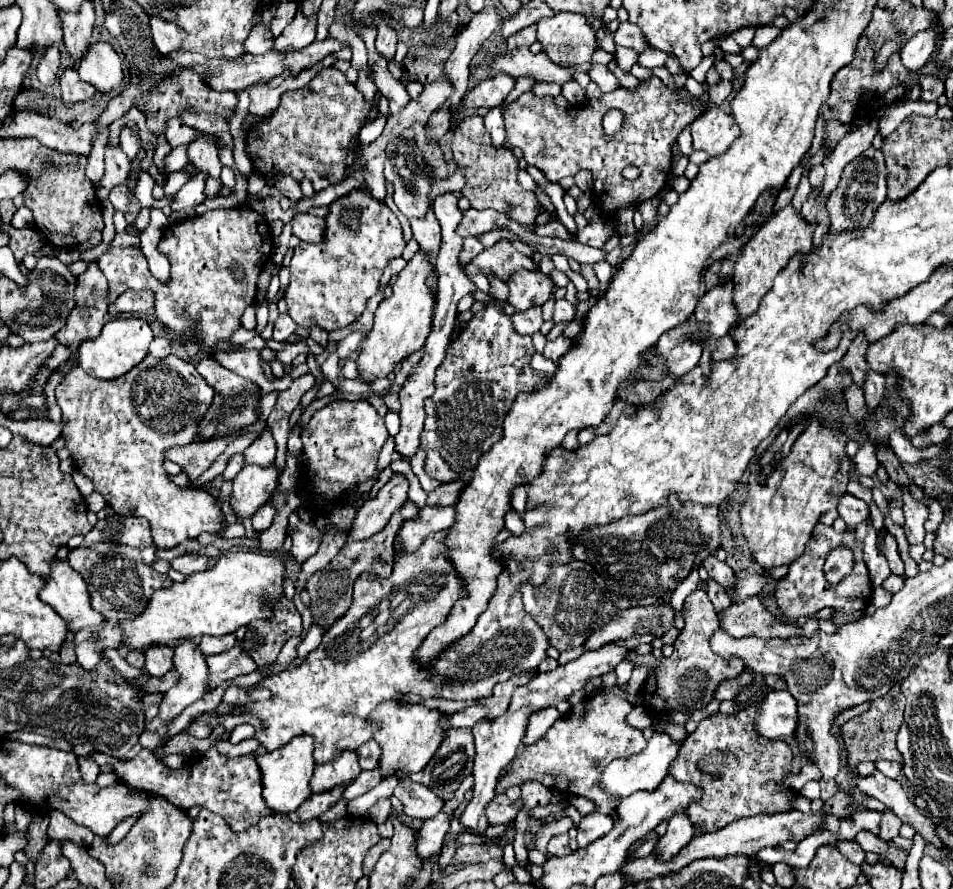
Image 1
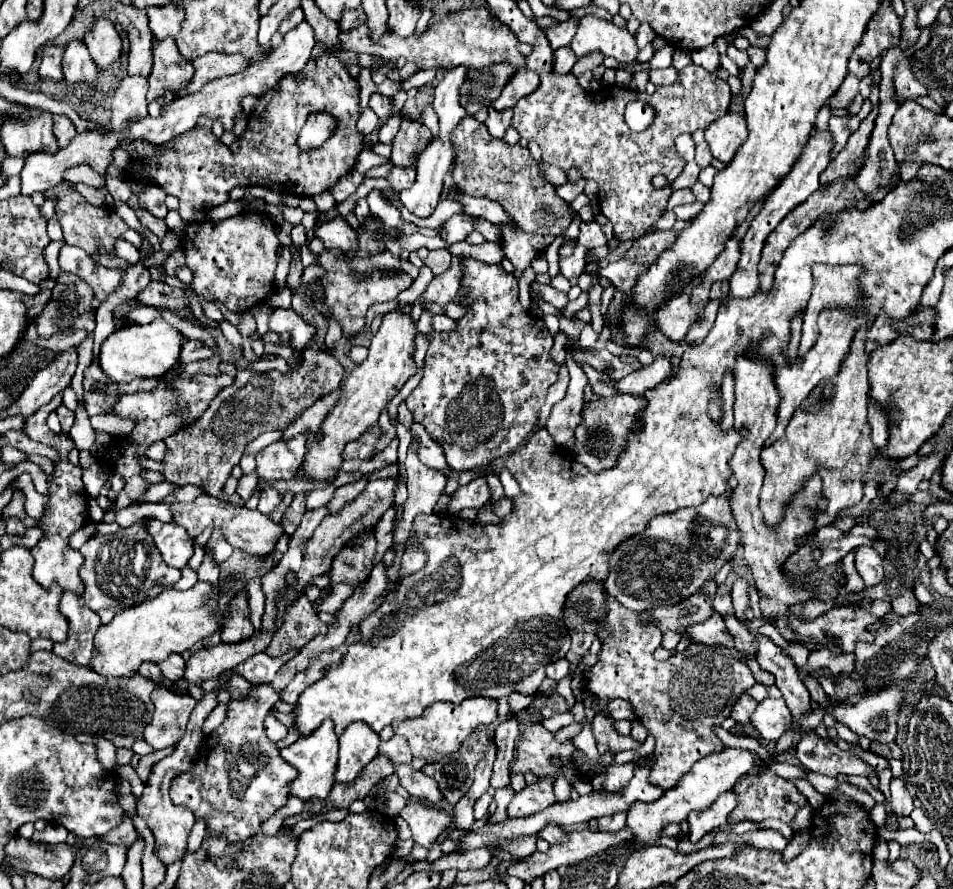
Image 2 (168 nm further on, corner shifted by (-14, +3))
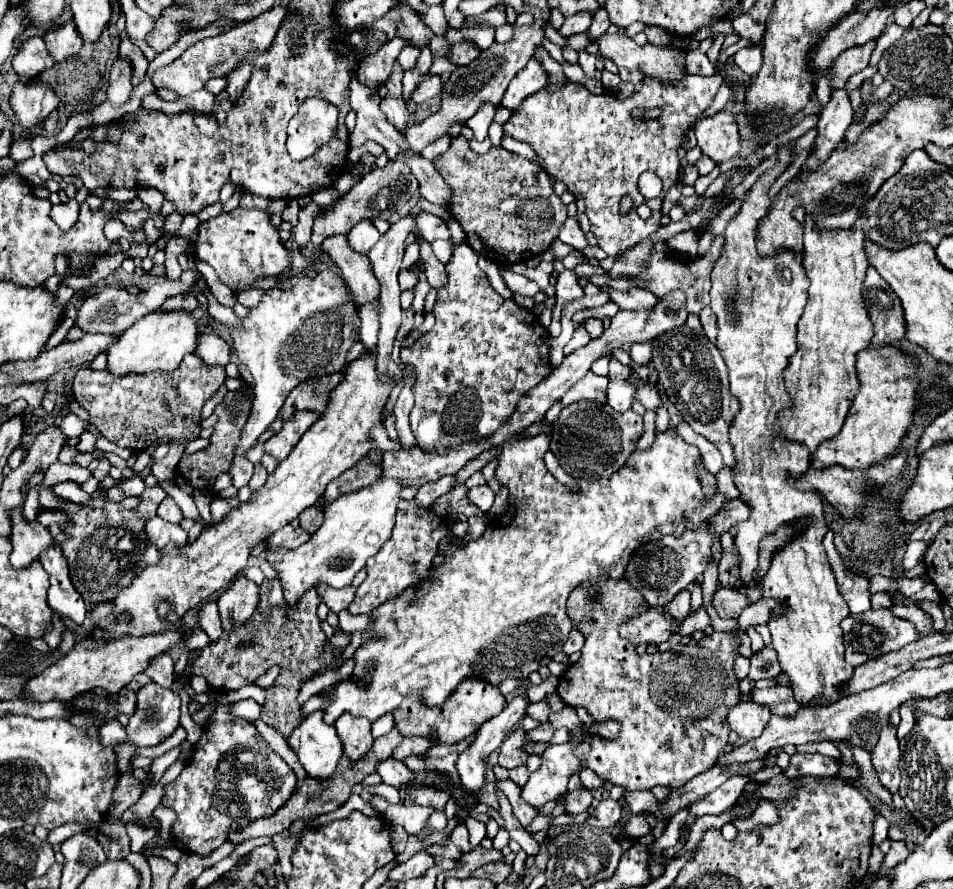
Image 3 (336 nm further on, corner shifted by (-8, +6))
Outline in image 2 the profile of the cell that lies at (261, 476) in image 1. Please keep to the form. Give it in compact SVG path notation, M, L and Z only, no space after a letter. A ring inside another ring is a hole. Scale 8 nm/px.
M297 434L291 440L279 440L269 444L257 454L257 474L263 484L273 482L275 478L291 480L301 466L305 456L305 434Z

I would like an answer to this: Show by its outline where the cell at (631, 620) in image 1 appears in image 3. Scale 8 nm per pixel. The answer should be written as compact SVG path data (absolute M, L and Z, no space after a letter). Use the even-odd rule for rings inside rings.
M719 587L715 593L713 593L713 599L711 599L717 615L721 619L737 619L741 615L741 609L749 603L745 599L745 595L741 595L737 589L727 589L727 587Z

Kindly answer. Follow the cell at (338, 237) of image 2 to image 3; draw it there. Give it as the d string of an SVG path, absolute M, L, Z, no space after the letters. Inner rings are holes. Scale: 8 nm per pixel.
M333 235L321 243L321 249L329 253L333 263L341 269L343 279L351 287L357 305L365 305L379 297L379 281L369 265L367 255L361 255L349 247L347 235Z

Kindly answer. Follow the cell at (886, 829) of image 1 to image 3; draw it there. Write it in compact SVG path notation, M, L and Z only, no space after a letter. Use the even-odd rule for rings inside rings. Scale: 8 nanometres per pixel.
M889 725L889 729L881 729L879 743L871 753L873 753L873 767L879 773L879 781L889 793L897 793L901 783L901 775L899 775L901 751L893 725Z

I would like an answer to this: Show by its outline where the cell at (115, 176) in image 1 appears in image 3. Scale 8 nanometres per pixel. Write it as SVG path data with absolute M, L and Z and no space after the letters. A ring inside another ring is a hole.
M117 59L111 69L109 77L109 89L107 89L107 99L113 103L113 107L123 107L131 99L131 67L127 61Z

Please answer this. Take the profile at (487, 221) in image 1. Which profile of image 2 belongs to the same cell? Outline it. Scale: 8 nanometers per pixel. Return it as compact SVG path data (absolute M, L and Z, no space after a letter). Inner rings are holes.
M455 214L453 218L449 218L447 222L443 222L439 226L439 236L447 242L447 244L455 244L459 240L465 240L465 236L469 232L473 232L473 216L467 214Z

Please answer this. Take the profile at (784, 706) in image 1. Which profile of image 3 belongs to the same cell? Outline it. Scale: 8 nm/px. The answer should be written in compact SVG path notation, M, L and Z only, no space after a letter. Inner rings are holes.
M741 701L729 711L729 727L735 731L741 739L755 739L763 733L771 719L771 711L767 705L755 703L755 701Z

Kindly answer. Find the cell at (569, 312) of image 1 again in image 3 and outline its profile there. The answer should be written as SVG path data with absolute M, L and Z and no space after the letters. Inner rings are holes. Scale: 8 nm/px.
M501 269L501 277L505 279L507 287L517 293L517 295L523 295L523 297L535 297L539 293L539 285L531 279L527 279L525 275L521 273L515 273L511 269Z

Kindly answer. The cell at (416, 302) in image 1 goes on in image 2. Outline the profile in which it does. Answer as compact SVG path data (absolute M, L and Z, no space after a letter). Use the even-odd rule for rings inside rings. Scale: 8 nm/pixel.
M391 310L383 316L383 324L379 332L371 338L367 360L363 360L351 370L351 374L341 386L341 396L337 404L329 410L329 414L321 422L319 428L321 438L315 438L307 448L305 462L301 464L301 472L305 480L311 482L333 480L343 464L341 454L345 444L351 440L359 440L363 432L373 428L385 404L389 404L391 398L403 388L403 384L417 372L415 362L411 358L413 338L415 338L415 324L411 322L409 316L403 316L397 310Z

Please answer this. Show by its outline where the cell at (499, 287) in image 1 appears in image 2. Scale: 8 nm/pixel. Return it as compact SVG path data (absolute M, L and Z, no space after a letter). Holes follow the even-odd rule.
M473 258L463 260L463 288L459 288L459 296L453 302L467 306L467 312L457 320L455 330L429 332L423 378L405 404L413 420L423 424L427 434L441 444L449 468L453 472L465 472L503 458L521 446L535 428L537 412L545 402L547 388L557 380L559 366L549 354L553 336L545 322L519 304L517 278L507 274L499 264L493 266Z

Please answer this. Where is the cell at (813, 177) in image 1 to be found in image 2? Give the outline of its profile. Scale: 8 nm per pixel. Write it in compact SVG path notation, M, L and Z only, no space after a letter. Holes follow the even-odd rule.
M865 100L863 102L863 108L857 116L853 118L847 118L847 116L831 116L829 120L829 128L831 128L831 134L835 138L835 146L833 146L833 152L831 152L831 158L835 158L835 154L841 150L841 146L847 142L847 138L851 136L851 132L859 126L859 122L871 112L871 102Z

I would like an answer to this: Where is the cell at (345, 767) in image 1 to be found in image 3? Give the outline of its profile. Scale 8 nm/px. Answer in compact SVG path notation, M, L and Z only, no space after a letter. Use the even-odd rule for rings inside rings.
M346 712L341 721L335 721L335 729L343 743L343 755L347 755L349 761L359 761L373 747L371 723L365 721L365 717L353 717Z

